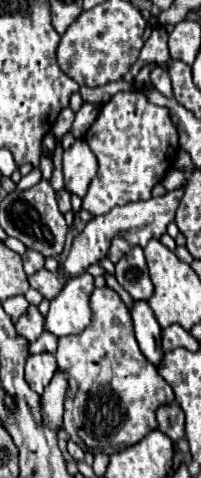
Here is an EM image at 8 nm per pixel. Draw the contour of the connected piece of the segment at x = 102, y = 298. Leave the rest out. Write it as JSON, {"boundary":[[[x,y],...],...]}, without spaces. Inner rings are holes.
{"boundary":[[[108,286],[94,288],[90,294],[90,310],[92,310],[92,322],[84,332],[76,336],[58,338],[56,362],[58,362],[58,368],[64,370],[64,374],[68,374],[68,390],[64,398],[64,426],[68,418],[70,426],[74,426],[76,434],[80,436],[80,442],[90,452],[114,454],[118,450],[124,450],[140,442],[148,432],[156,430],[156,408],[162,404],[172,404],[174,392],[164,382],[164,378],[160,378],[156,366],[152,366],[152,362],[148,362],[148,358],[144,358],[144,354],[140,352],[138,342],[134,338],[130,312],[112,288]],[[106,362],[108,362],[110,376],[102,378],[102,370]]]}

